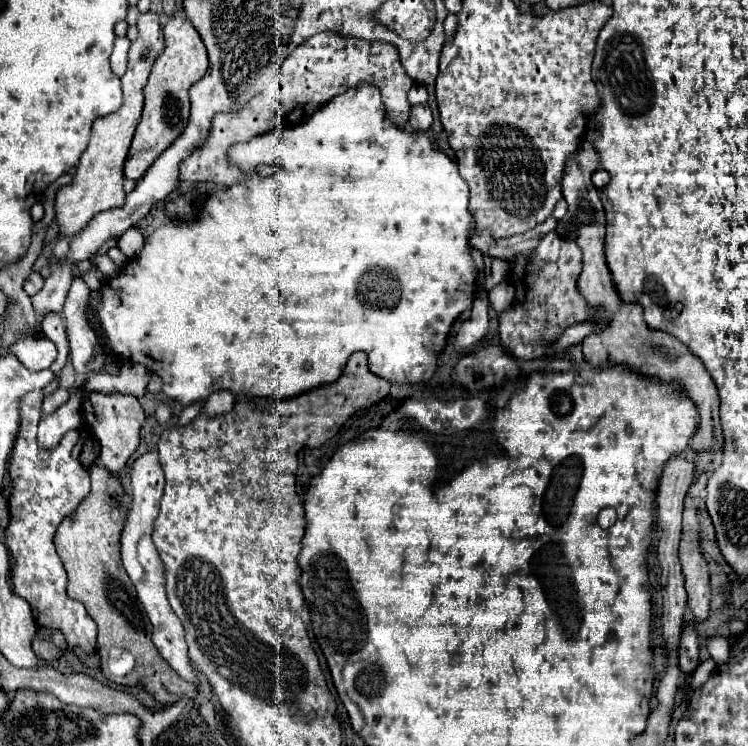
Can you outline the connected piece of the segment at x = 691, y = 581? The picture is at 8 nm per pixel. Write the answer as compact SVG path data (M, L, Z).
M683 512L683 538L679 548L679 562L683 566L685 588L689 594L687 606L691 608L695 622L703 622L709 616L711 588L709 588L709 570L699 548L697 530L699 524L695 512Z

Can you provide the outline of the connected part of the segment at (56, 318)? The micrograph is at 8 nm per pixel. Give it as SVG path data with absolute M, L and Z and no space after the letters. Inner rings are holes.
M47 314L47 318L43 318L43 334L55 342L57 346L57 360L53 362L51 370L53 372L61 372L67 364L69 358L69 344L67 344L67 334L65 334L65 324L61 320L59 314Z

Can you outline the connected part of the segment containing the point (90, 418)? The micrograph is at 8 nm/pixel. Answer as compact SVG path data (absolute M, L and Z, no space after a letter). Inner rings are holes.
M91 392L83 400L83 416L85 416L85 422L91 426L91 432L93 432L93 436L97 438L97 442L101 446L99 462L109 472L121 470L127 464L129 456L137 450L139 430L141 430L141 424L145 420L143 408L139 406L137 398L129 396L129 394L99 394L99 392Z

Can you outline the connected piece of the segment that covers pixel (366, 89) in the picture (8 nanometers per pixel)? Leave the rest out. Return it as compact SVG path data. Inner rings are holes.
M361 84L359 88L351 88L329 100L307 122L291 130L267 132L245 144L233 146L229 150L229 160L241 166L249 178L237 186L209 192L201 216L195 222L169 220L161 224L145 242L141 254L131 258L117 278L97 290L97 306L93 306L93 310L101 320L111 350L121 358L147 366L151 374L159 374L163 378L163 392L169 398L179 400L183 406L207 398L211 392L221 388L229 388L233 394L243 392L249 396L291 398L299 392L335 382L349 356L357 350L367 352L371 372L389 382L427 382L435 372L435 354L443 348L453 320L473 304L477 280L477 270L469 258L467 242L471 218L469 186L459 176L457 164L443 152L435 150L429 138L401 132L391 120L387 120L379 90L371 84ZM257 164L275 164L281 168L281 174L259 178L253 170Z

